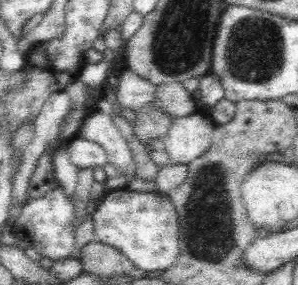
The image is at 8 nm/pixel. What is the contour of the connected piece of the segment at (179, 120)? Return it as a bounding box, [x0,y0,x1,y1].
[163,112,215,164]

